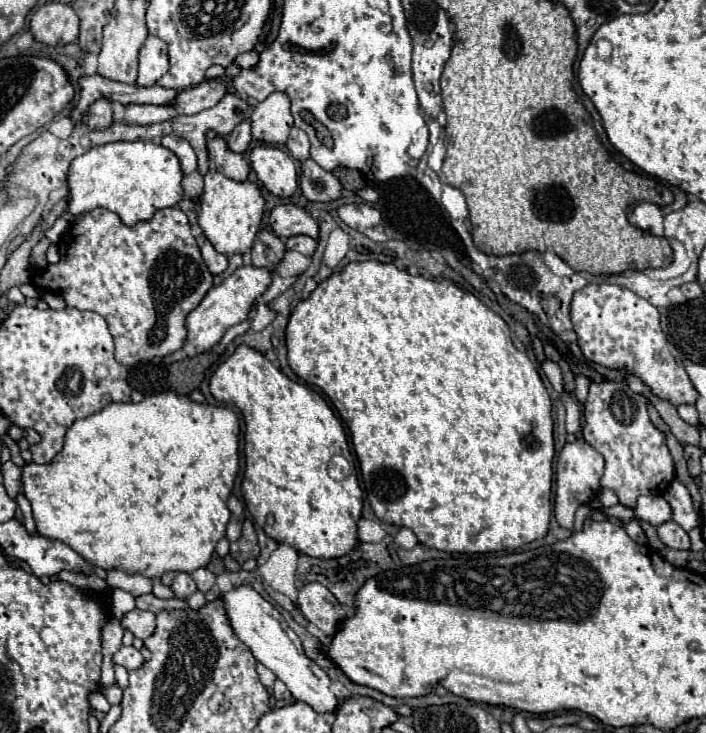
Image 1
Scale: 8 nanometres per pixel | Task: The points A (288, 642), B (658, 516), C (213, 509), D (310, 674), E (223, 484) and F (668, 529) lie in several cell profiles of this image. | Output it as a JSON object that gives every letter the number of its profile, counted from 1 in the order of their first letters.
{"A":1,"B":2,"C":3,"D":1,"E":3,"F":4}

